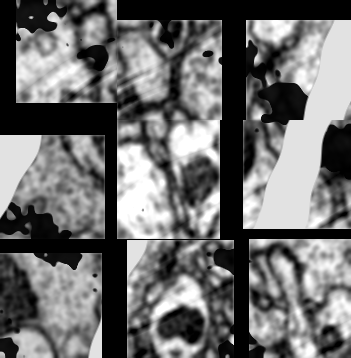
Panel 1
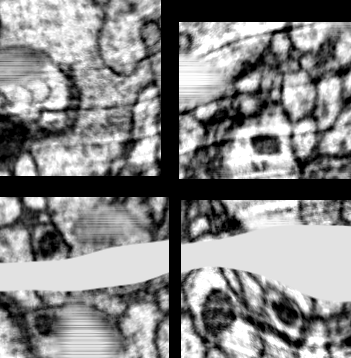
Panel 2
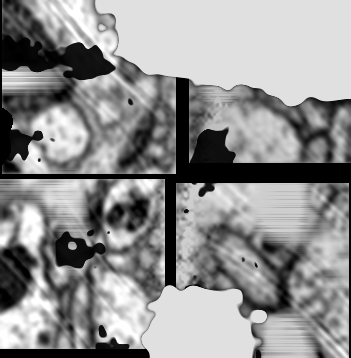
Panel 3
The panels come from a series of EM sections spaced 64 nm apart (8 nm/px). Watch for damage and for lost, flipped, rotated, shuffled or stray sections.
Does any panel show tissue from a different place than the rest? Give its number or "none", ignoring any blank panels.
none

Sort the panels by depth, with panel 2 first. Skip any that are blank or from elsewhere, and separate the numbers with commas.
2, 1, 3

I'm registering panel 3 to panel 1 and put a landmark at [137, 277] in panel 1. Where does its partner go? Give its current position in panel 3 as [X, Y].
[114, 162]

